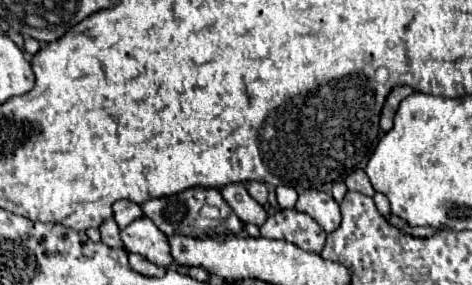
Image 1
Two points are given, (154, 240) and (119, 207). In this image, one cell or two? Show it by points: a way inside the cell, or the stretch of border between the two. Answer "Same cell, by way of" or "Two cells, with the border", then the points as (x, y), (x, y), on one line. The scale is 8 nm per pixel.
Two cells, with the border (119, 229), (126, 228), (126, 226), (129, 226), (131, 223), (133, 223), (134, 220), (141, 218), (143, 215)

